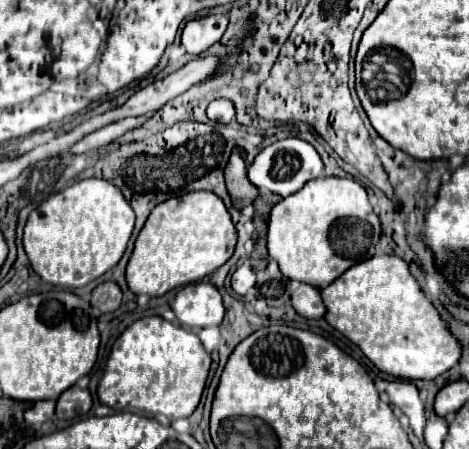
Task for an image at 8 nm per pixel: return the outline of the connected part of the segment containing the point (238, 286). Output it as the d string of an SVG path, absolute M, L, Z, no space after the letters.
M244 262L244 264L232 274L232 288L234 288L236 294L244 296L254 284L256 284L256 274L254 274L254 270L250 268L250 264Z

